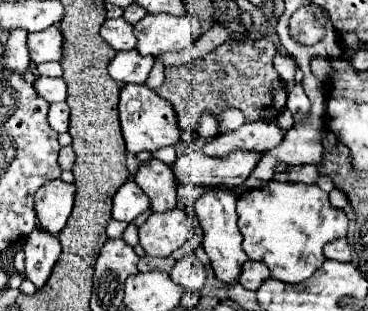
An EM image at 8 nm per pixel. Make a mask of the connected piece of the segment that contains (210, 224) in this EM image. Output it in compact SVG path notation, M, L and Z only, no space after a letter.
M211 187L207 193L203 193L197 201L195 201L195 211L199 217L199 223L203 227L203 249L209 255L213 269L215 269L215 277L223 283L235 283L241 271L241 265L247 261L247 255L243 255L241 249L241 233L237 227L237 213L235 213L235 201L237 195L235 191L227 189L227 187Z

